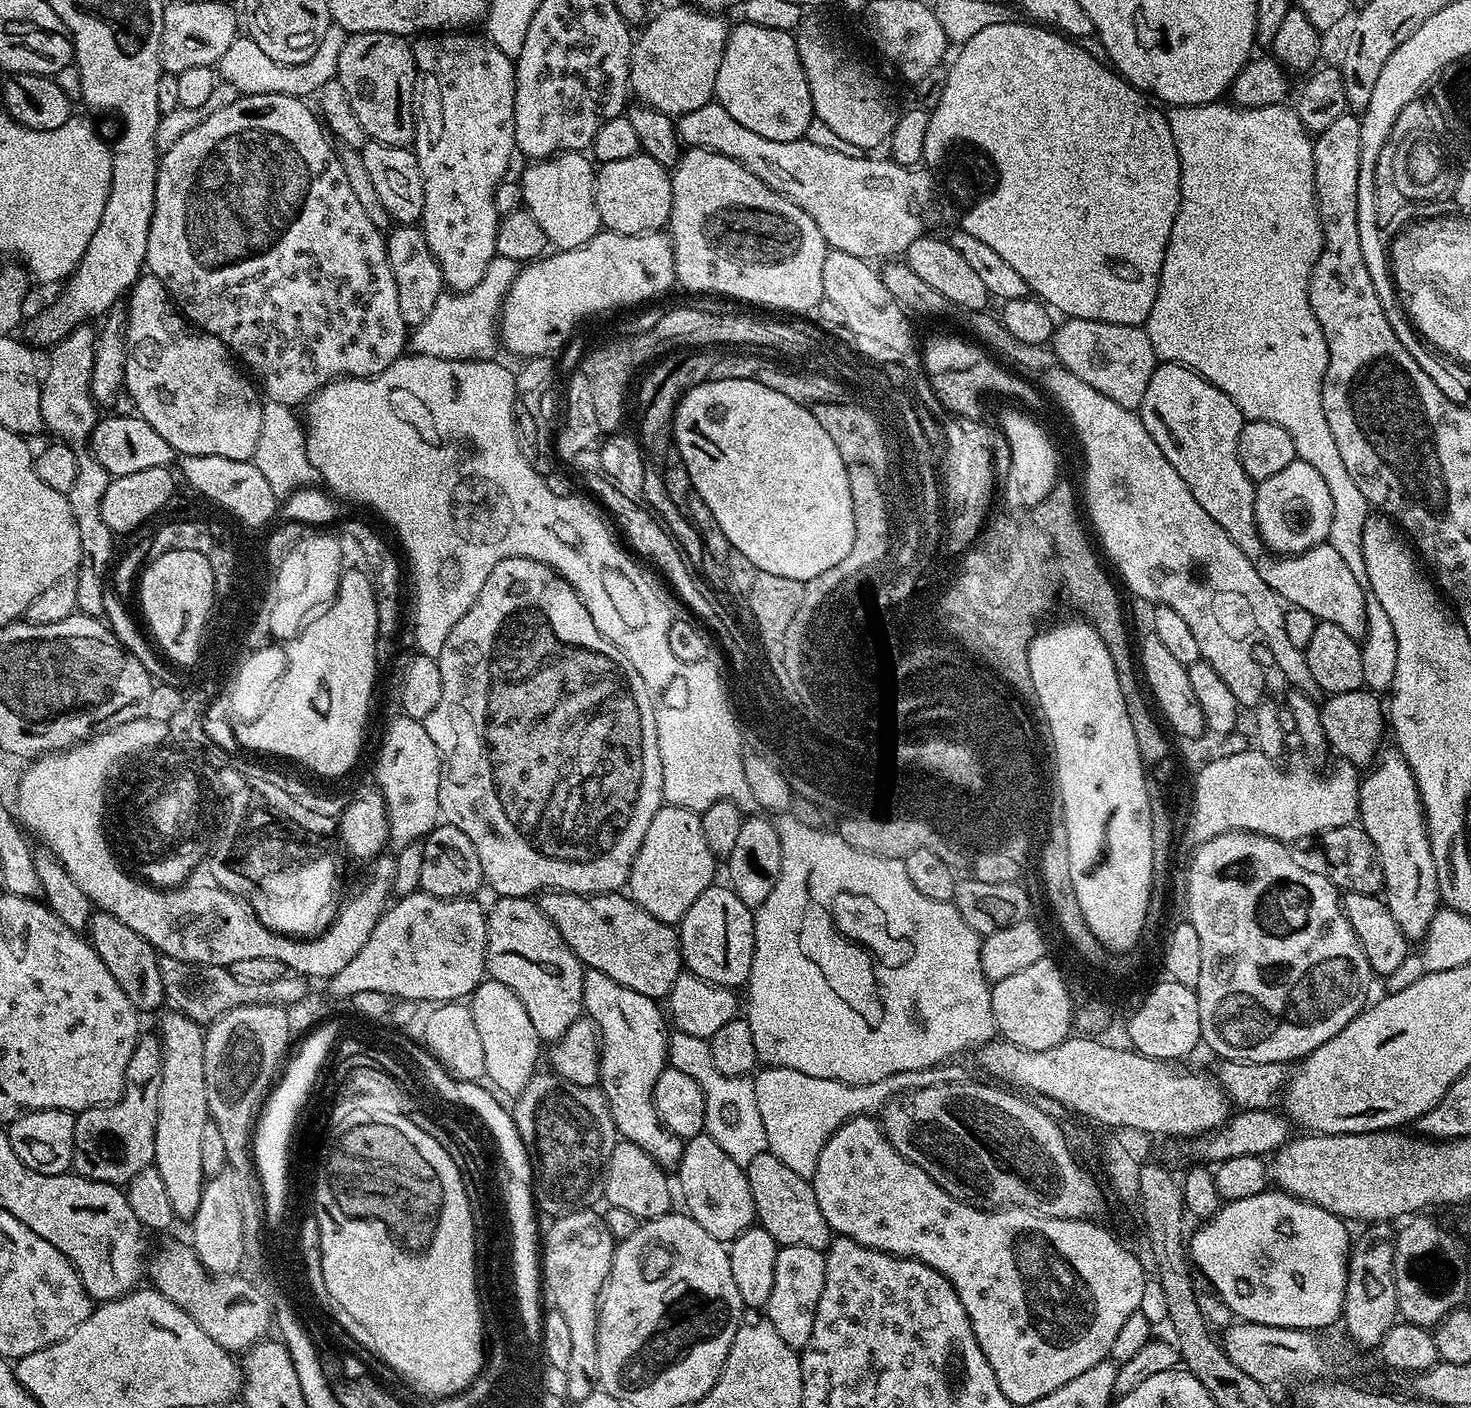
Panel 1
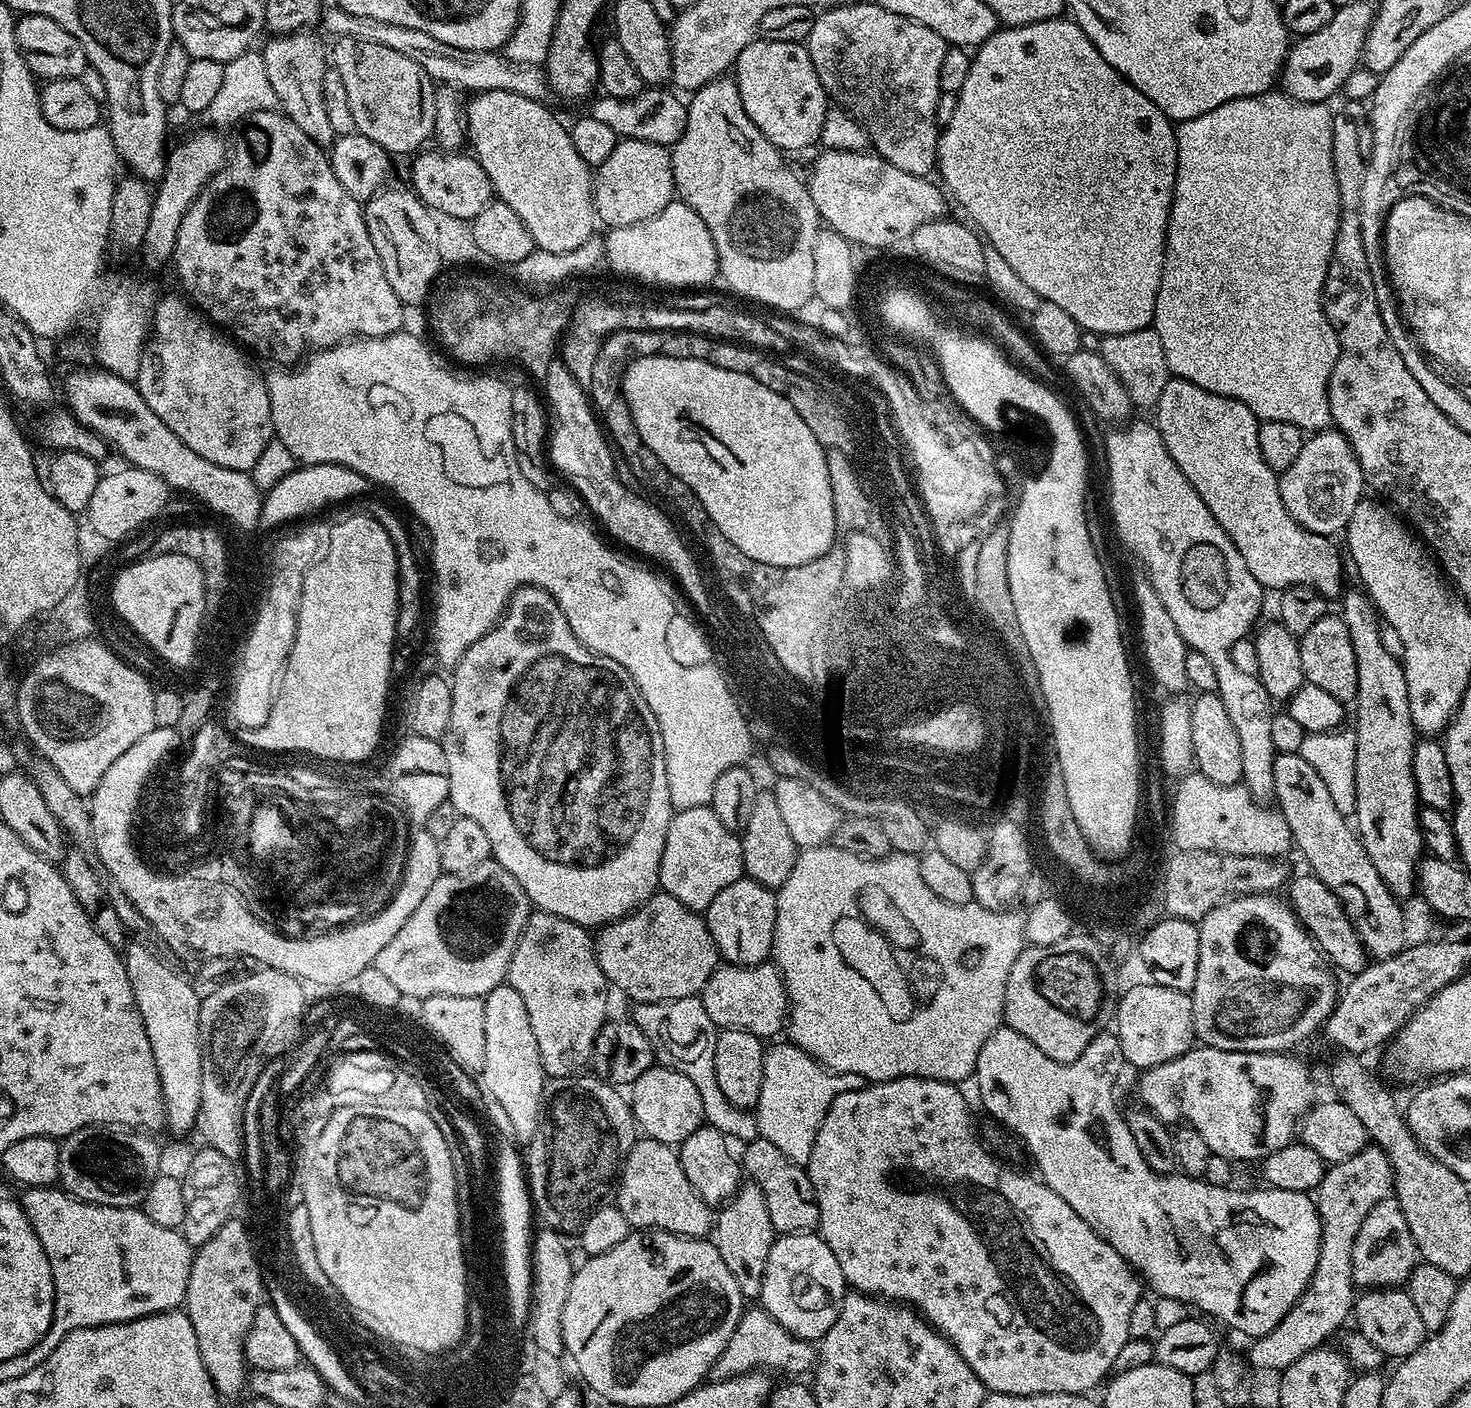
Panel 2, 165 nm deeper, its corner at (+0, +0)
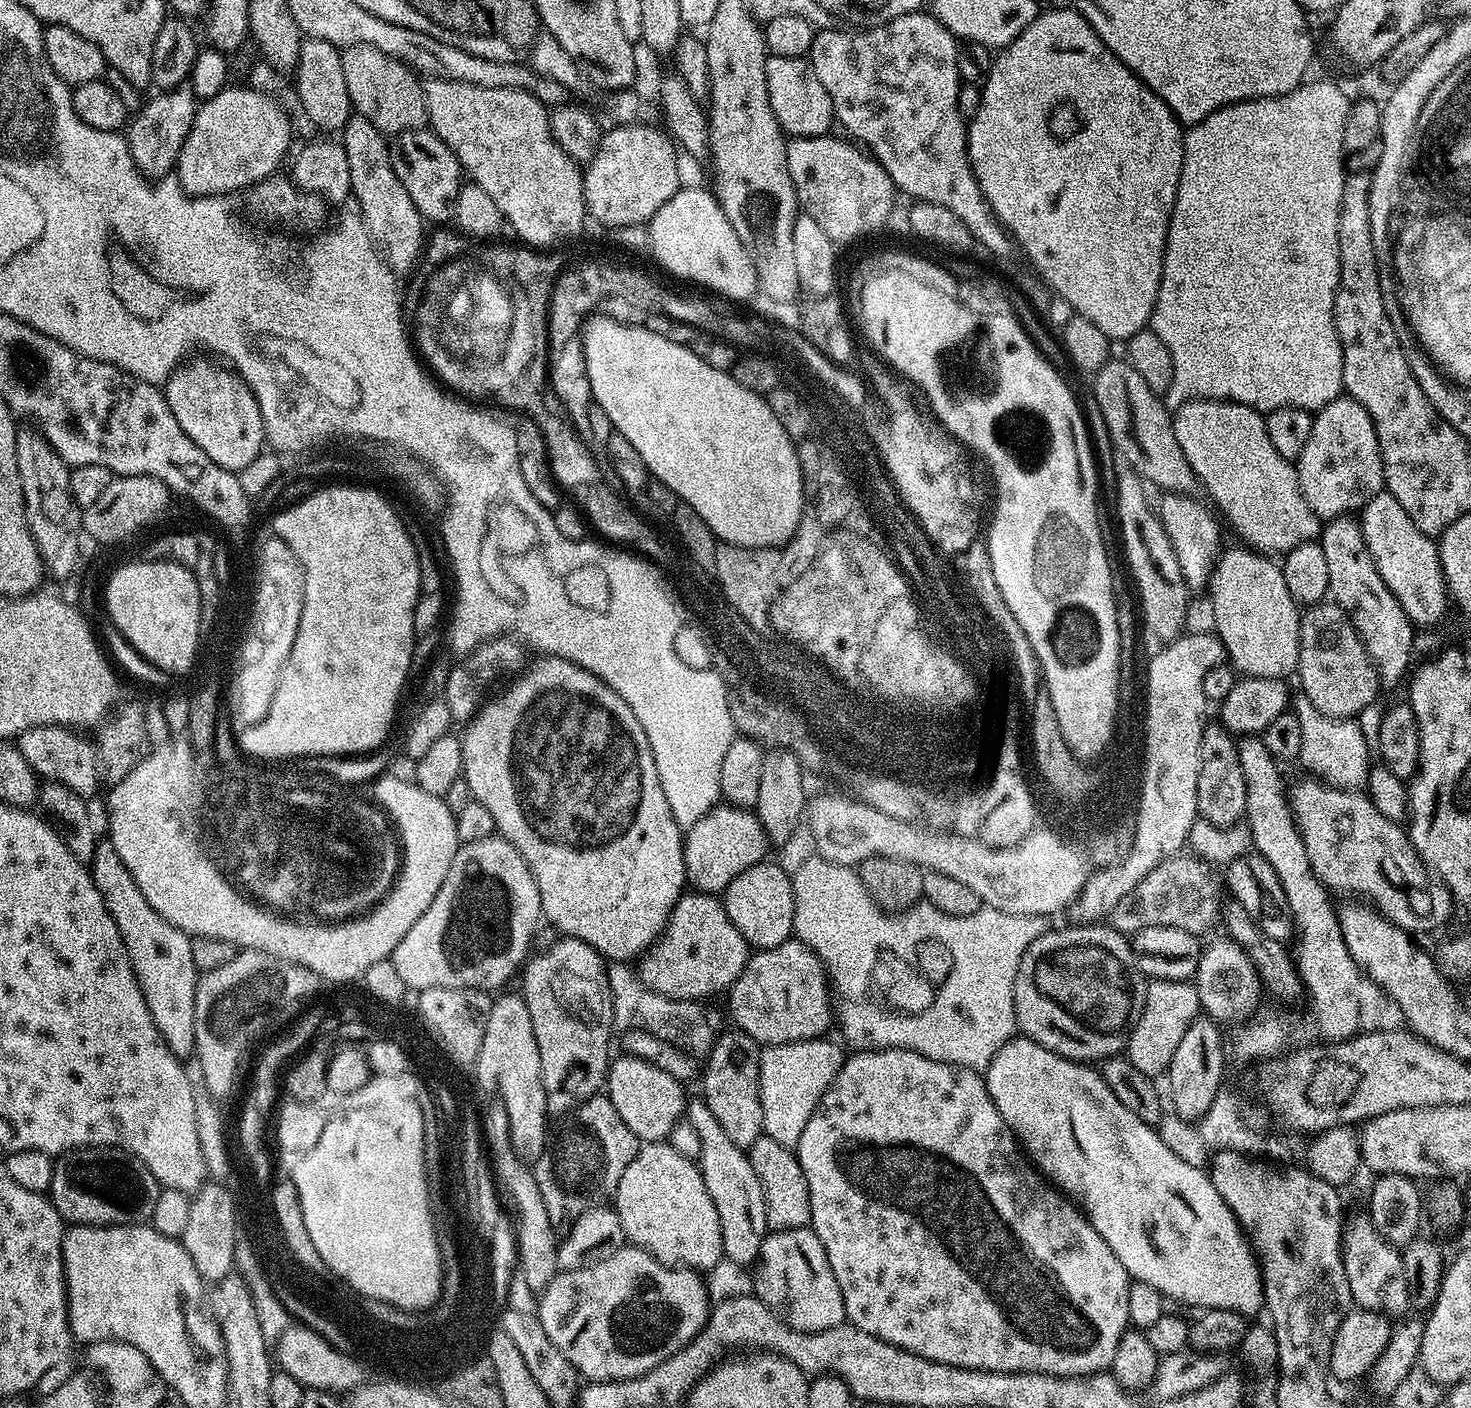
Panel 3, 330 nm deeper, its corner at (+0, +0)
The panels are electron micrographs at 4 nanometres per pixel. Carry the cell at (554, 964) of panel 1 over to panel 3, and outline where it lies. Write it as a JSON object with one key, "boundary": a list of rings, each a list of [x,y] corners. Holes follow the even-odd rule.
{"boundary":[[[573,936],[556,938],[545,952],[523,965],[524,990],[522,997],[530,1012],[534,1038],[538,1044],[538,1055],[543,1057],[542,1075],[551,1093],[551,1104],[560,1108],[577,1109],[589,1093],[597,1095],[605,1087],[610,1055],[608,1043],[614,1037],[612,1022],[612,991],[608,985],[608,970],[603,956],[586,942]]]}

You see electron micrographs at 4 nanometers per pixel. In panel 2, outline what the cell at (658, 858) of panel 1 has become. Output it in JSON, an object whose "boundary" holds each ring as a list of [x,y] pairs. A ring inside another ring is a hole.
{"boundary":[[[711,806],[681,808],[673,815],[666,830],[666,846],[662,850],[659,887],[690,910],[703,913],[730,886],[744,876],[744,859],[740,836],[726,830]]]}

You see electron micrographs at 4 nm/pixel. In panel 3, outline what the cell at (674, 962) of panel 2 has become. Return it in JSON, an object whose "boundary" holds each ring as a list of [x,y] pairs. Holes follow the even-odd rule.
{"boundary":[[[688,890],[677,900],[674,910],[664,927],[659,940],[644,953],[639,961],[638,975],[640,980],[650,989],[671,1000],[707,1001],[707,996],[715,992],[727,993],[732,983],[742,974],[750,955],[750,946],[738,934],[738,926],[730,922],[730,914],[726,914],[724,901],[719,895],[707,892]]]}

